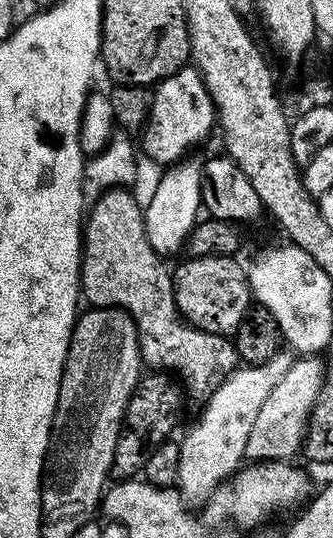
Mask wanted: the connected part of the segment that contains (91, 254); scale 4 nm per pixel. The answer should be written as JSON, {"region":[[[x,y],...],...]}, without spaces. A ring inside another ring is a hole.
{"region":[[[112,187],[104,191],[98,199],[90,204],[85,215],[81,248],[81,266],[79,268],[79,285],[84,300],[88,299],[91,307],[119,307],[129,317],[133,317],[139,334],[139,358],[147,363],[152,372],[166,373],[181,381],[186,394],[199,401],[206,401],[217,388],[240,366],[241,360],[235,351],[235,344],[228,336],[205,333],[192,327],[175,304],[175,281],[170,270],[163,268],[164,260],[154,251],[149,243],[143,220],[144,208],[130,195],[130,190]]]}

